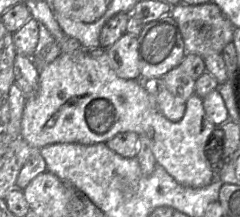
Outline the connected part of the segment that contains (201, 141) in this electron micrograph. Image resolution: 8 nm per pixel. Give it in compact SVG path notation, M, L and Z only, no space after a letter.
M106 48L76 50L61 53L54 61L39 73L38 87L33 96L26 100L21 136L32 147L42 148L57 143L79 143L91 145L105 143L113 136L123 132L146 135L151 140L151 148L157 164L176 182L185 187L202 188L215 179L215 173L206 157L206 147L215 130L208 119L202 104L202 98L196 94L185 102L185 113L180 121L172 122L156 108L154 98L145 91L143 80L123 79L110 67Z

